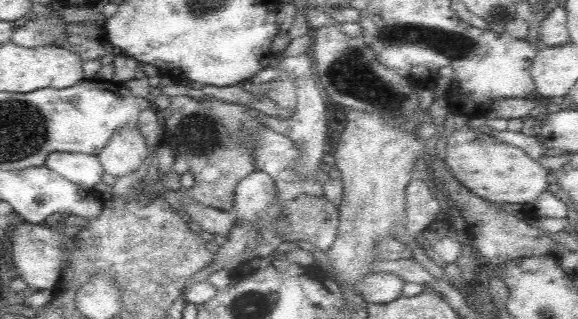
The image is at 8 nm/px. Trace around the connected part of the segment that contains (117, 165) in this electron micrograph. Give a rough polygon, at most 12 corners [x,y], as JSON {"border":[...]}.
{"border":[[118,129],[97,155],[103,171],[131,176],[151,141]]}

